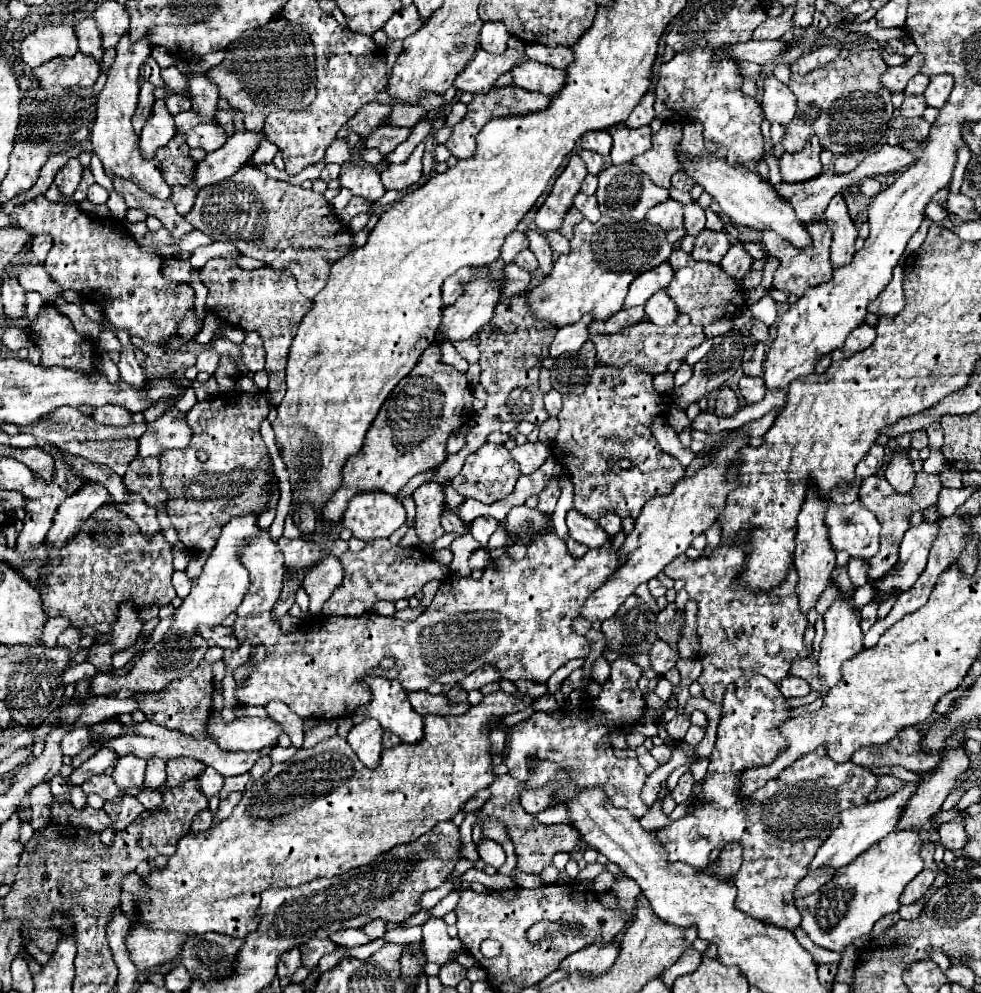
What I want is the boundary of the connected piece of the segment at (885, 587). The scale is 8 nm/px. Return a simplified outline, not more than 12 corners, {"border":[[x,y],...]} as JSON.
{"border":[[939,524],[905,532],[897,566],[873,584],[873,602],[907,592],[927,566]]}

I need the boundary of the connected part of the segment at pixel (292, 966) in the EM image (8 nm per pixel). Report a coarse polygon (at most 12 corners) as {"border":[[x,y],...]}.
{"border":[[299,946],[281,954],[277,974],[293,976],[301,966]]}

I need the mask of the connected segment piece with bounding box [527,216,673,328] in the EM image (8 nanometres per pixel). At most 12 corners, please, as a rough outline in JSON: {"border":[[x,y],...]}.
{"border":[[645,220],[575,226],[527,292],[557,328],[623,308],[673,244]]}

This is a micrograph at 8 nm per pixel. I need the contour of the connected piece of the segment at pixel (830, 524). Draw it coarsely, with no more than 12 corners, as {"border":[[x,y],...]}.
{"border":[[859,500],[829,504],[833,548],[853,558],[879,552],[879,522]]}

